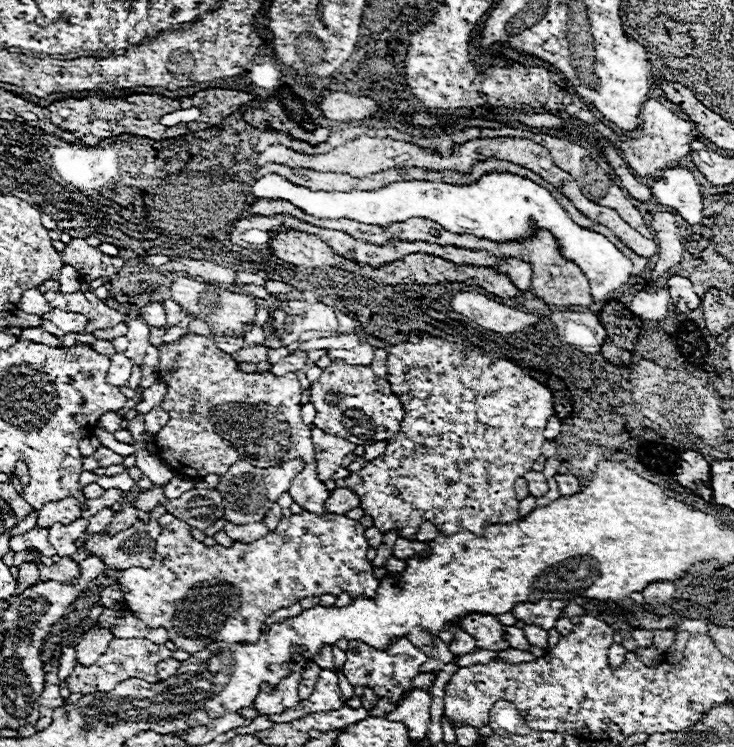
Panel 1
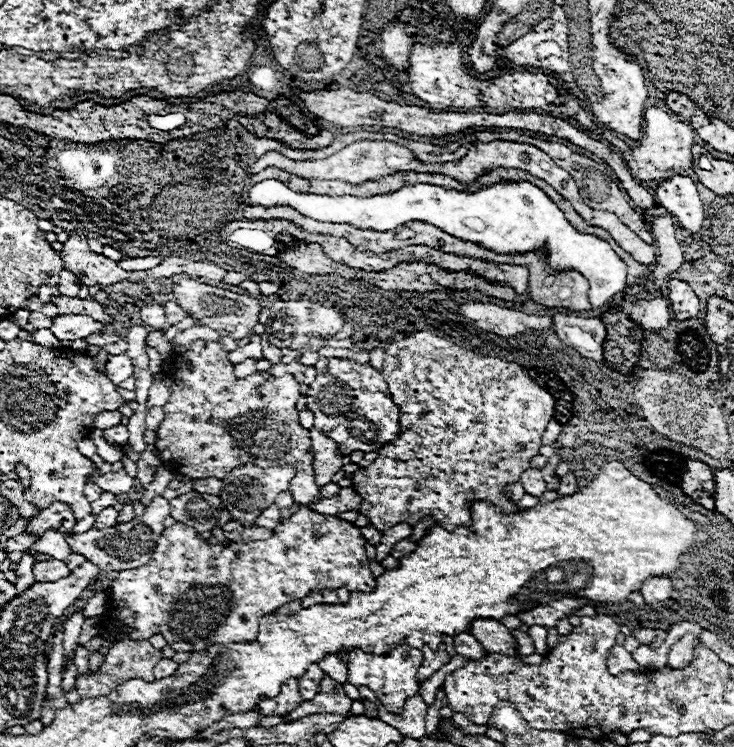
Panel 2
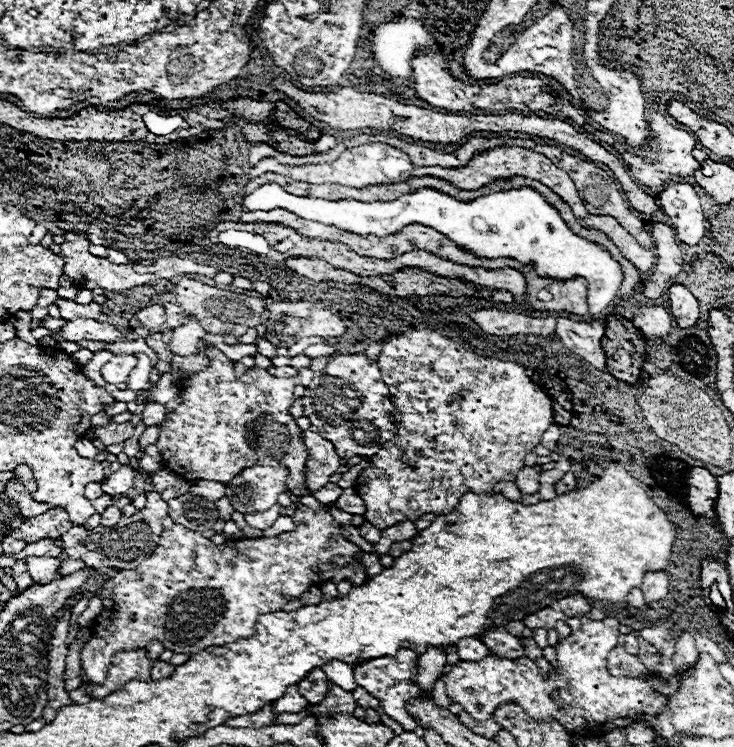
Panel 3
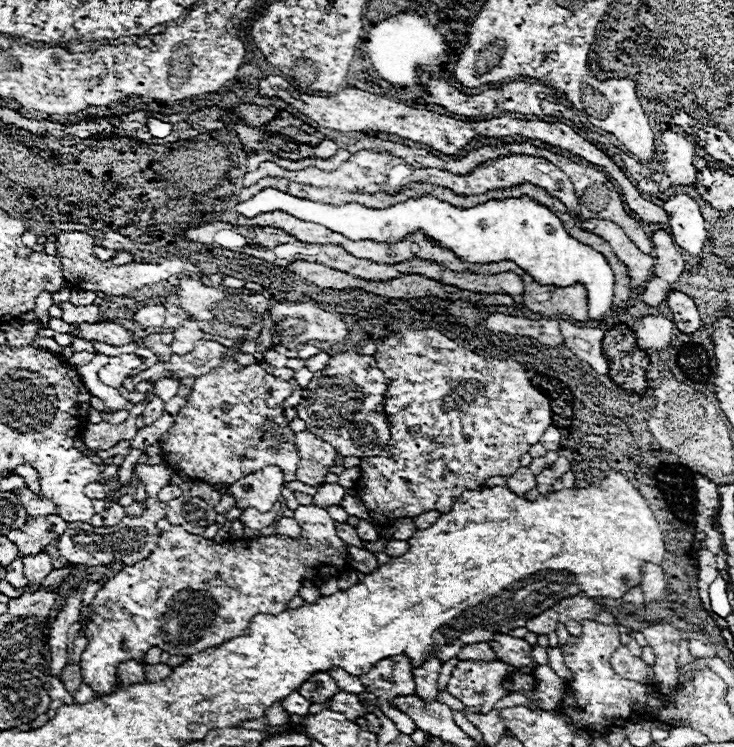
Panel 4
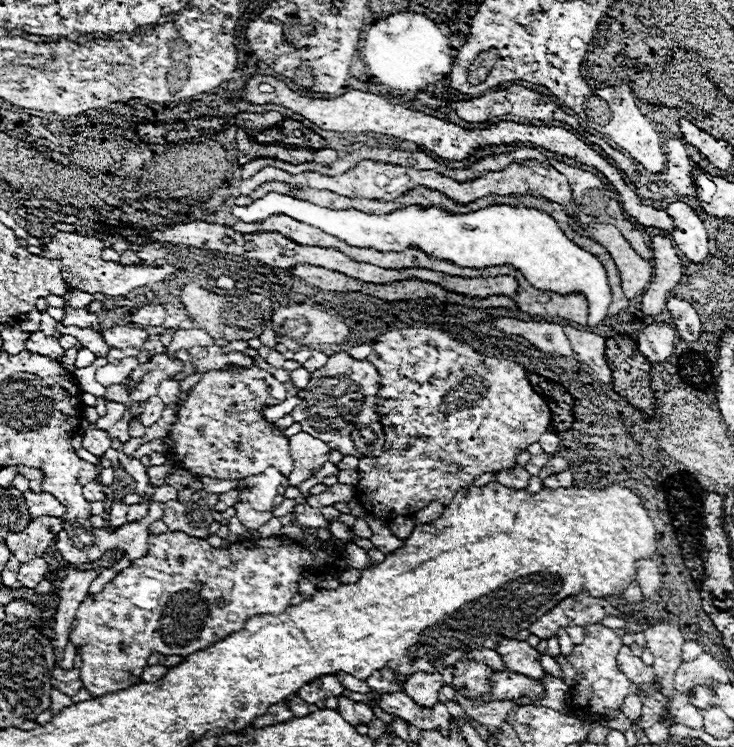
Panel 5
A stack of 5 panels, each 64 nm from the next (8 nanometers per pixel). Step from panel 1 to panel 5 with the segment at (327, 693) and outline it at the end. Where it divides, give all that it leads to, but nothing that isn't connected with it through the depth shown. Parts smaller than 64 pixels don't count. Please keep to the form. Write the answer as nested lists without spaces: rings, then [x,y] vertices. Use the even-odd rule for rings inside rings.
[[[340,698],[338,702],[338,712],[344,716],[344,720],[348,720],[350,724],[368,724],[374,716],[374,712],[366,706],[366,704],[360,704],[352,698]]]

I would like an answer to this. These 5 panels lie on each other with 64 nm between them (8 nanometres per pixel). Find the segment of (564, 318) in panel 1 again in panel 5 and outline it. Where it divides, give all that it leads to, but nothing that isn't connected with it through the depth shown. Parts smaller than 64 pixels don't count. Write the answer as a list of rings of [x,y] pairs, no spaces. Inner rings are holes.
[[[564,324],[564,332],[568,336],[568,342],[576,354],[576,358],[580,362],[586,362],[594,374],[598,376],[600,382],[604,384],[610,384],[612,382],[612,376],[610,376],[610,368],[608,368],[608,362],[604,358],[604,336],[592,332],[592,330],[576,330],[568,324]]]

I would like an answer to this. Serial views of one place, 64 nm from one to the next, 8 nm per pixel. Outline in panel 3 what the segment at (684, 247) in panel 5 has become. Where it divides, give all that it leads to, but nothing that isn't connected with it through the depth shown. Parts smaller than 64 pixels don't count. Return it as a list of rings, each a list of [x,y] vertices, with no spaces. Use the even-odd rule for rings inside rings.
[[[688,182],[666,186],[658,194],[660,208],[670,216],[676,234],[686,244],[698,244],[706,232],[700,198]]]

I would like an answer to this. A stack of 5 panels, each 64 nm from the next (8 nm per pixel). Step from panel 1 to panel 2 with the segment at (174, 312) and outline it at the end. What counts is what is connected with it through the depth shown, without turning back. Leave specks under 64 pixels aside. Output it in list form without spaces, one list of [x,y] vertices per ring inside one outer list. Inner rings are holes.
[[[176,302],[164,304],[164,310],[166,310],[166,328],[168,326],[176,326],[180,320],[184,320],[188,316]]]

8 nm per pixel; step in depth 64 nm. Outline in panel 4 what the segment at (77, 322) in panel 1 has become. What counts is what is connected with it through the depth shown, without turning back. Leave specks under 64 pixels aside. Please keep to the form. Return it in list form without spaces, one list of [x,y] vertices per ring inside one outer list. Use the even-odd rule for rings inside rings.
[[[98,322],[98,324],[72,324],[72,336],[84,340],[98,340],[112,346],[122,346],[132,342],[134,334],[114,322]]]

